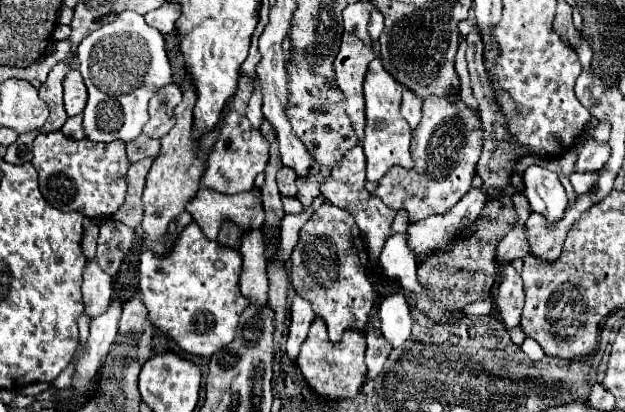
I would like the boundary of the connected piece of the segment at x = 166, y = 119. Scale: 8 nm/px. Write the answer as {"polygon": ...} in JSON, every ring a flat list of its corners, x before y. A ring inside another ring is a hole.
{"polygon":[[168,84,164,88,158,90,158,94,150,100,150,120,144,124,142,132,150,138,164,138,170,128,174,126,174,120,172,120,172,110,174,106,182,100,182,92,176,84]]}

